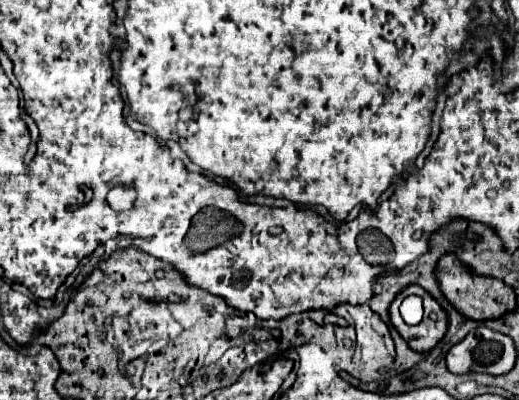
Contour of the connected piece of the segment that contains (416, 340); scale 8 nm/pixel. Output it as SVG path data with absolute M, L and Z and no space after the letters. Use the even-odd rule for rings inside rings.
M413 284L413 286L407 286L391 304L389 308L389 314L391 314L391 322L393 326L399 330L399 334L403 336L403 340L415 350L415 352L429 352L433 350L433 346L437 346L437 342L441 342L441 338L445 336L445 330L447 330L447 324L449 320L445 318L445 310L441 310L441 306L437 304L437 300L425 292L421 286ZM411 294L417 294L423 298L423 306L425 306L425 316L421 320L421 324L417 326L407 326L399 314L399 306L401 302L411 296ZM435 312L437 314L437 322L433 322L429 318L429 314Z

